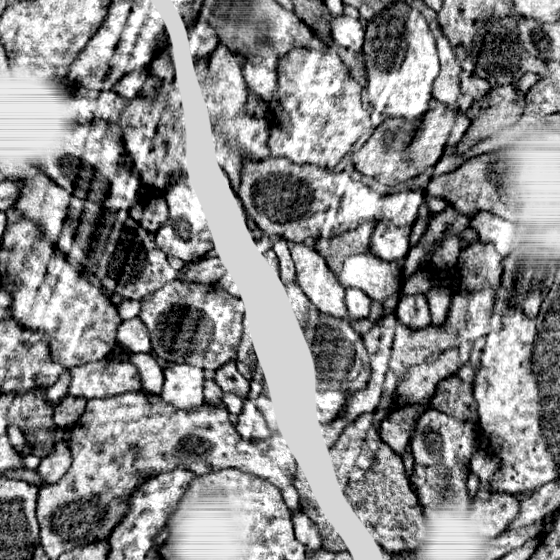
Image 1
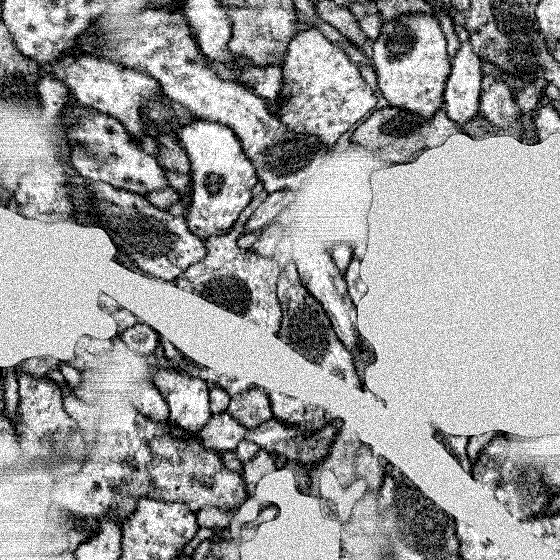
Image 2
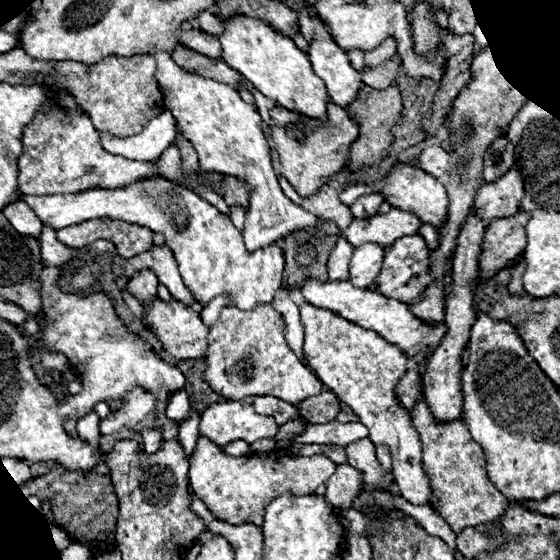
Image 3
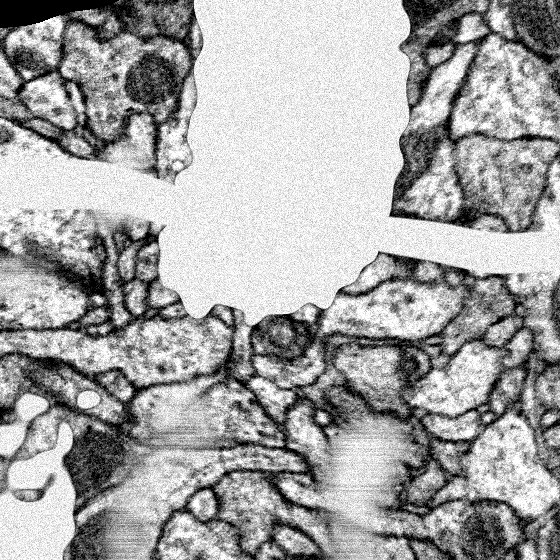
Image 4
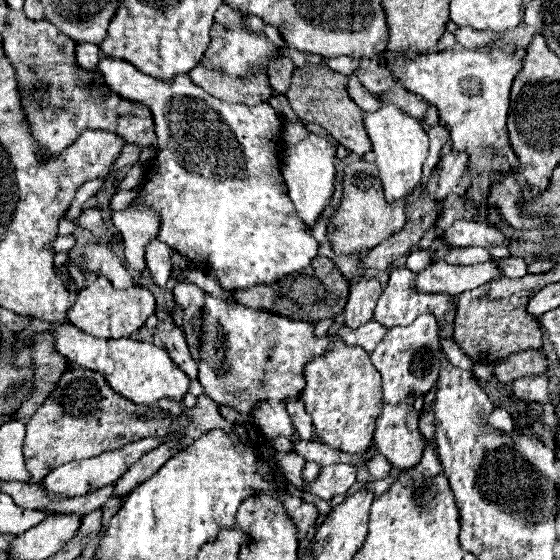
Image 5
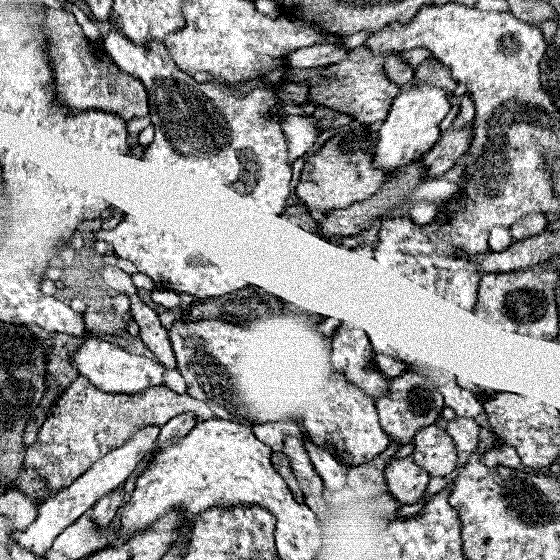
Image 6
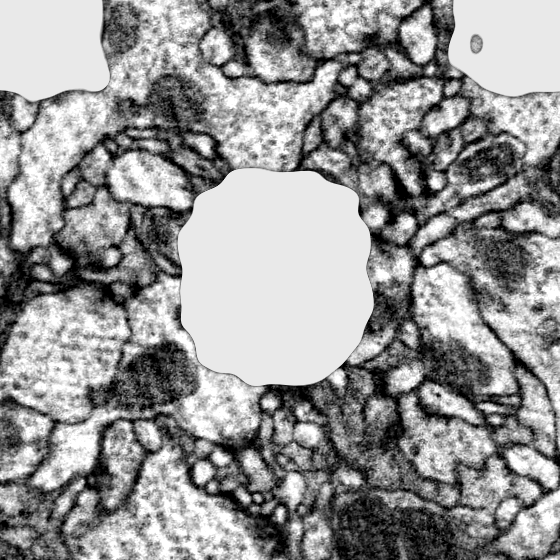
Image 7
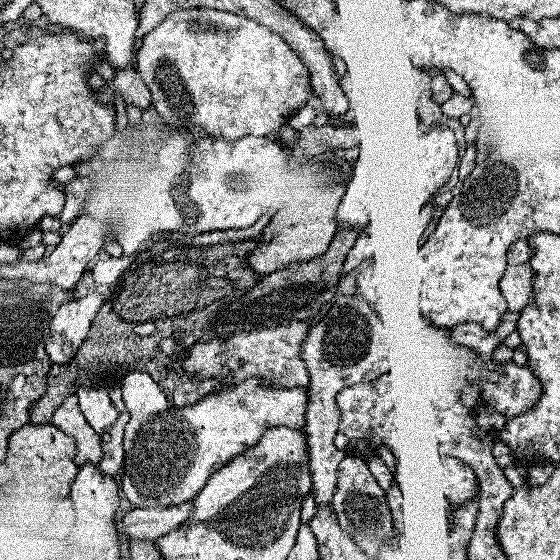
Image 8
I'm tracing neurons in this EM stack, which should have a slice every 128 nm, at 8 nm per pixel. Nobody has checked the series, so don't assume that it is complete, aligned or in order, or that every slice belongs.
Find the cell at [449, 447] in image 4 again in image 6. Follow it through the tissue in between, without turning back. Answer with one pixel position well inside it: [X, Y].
[452, 146]

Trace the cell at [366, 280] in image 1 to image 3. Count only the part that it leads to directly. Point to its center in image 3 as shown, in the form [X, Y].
[387, 229]

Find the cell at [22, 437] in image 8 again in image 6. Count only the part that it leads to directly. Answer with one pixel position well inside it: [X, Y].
[28, 481]

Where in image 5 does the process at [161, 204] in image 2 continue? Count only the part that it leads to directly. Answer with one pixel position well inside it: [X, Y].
[138, 229]

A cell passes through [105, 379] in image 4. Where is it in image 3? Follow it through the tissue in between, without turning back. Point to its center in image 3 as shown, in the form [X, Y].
[411, 389]

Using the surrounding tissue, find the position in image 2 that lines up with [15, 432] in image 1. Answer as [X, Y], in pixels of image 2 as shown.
[22, 430]

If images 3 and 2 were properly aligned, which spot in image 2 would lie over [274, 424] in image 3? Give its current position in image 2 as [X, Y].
[204, 414]

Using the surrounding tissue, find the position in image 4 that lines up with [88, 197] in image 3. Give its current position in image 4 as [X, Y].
[433, 102]

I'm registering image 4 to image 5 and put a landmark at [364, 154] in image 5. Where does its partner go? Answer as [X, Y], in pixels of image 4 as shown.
[431, 357]

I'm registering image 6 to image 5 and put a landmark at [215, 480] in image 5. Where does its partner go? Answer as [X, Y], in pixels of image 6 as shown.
[209, 473]

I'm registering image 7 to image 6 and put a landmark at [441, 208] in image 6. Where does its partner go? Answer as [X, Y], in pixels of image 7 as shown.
[211, 133]

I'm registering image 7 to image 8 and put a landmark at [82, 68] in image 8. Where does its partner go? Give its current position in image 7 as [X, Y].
[85, 479]

